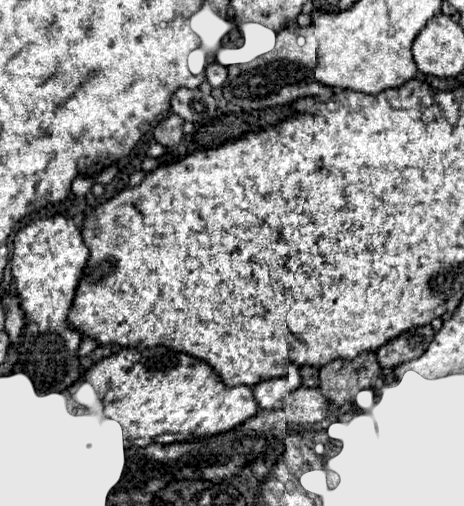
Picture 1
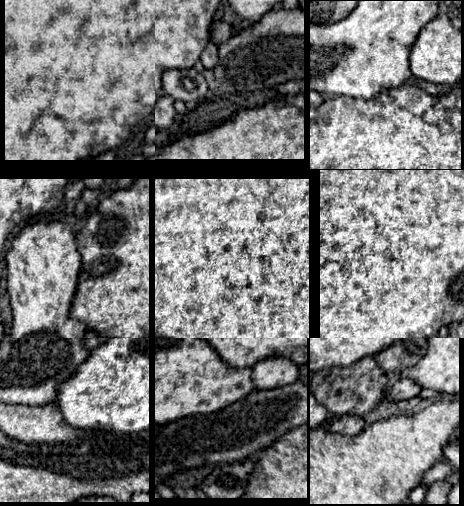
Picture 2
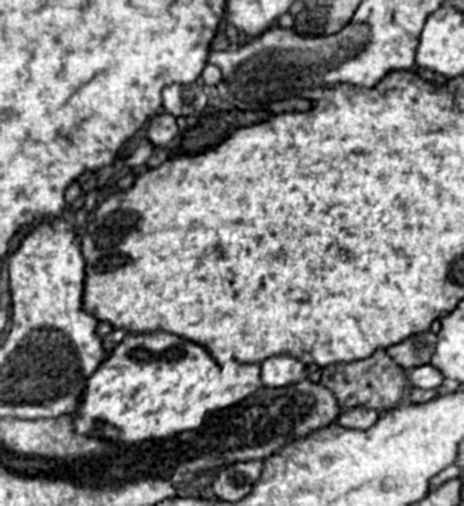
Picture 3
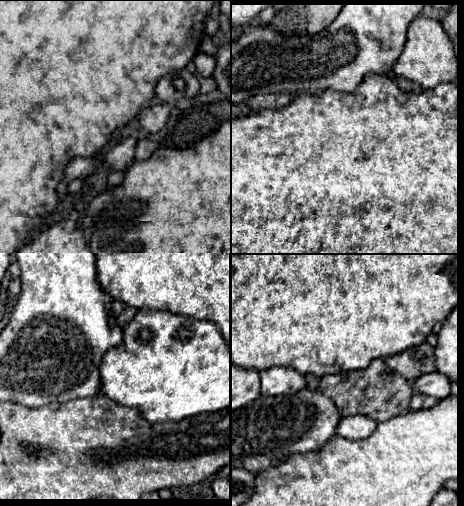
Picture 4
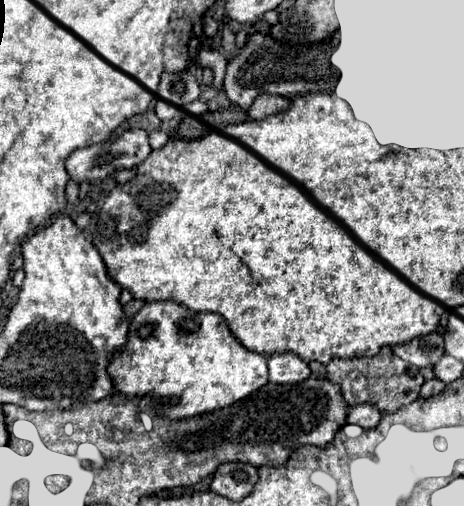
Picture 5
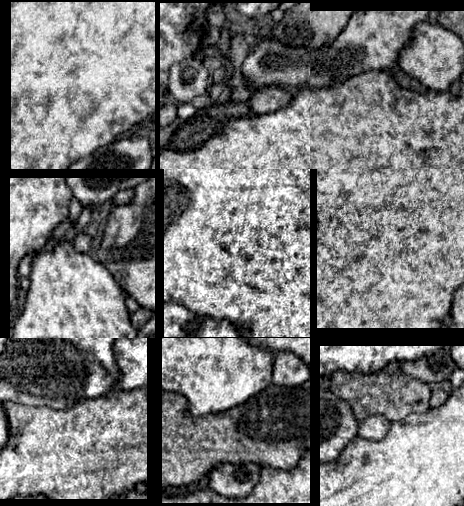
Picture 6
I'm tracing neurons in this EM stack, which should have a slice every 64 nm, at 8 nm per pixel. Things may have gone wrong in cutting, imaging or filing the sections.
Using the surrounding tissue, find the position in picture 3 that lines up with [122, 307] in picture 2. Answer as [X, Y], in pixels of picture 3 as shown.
[124, 305]

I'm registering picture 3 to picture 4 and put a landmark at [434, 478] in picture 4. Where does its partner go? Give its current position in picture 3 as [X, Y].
[439, 467]

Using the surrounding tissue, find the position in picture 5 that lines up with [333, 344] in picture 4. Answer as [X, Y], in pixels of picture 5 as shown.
[340, 333]

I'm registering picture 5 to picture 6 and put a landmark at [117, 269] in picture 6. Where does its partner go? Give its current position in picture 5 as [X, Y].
[113, 253]

